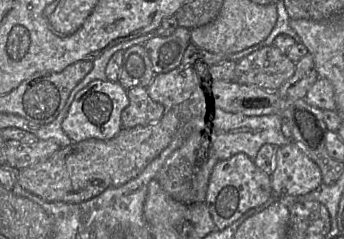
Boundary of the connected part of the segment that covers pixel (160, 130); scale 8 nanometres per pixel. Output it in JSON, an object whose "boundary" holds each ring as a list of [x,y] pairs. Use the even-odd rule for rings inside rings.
{"boundary":[[[197,90],[197,93],[181,106],[167,109],[159,121],[144,126],[122,128],[111,139],[72,142],[41,162],[17,171],[17,181],[25,190],[47,202],[81,203],[90,200],[106,189],[121,186],[136,177],[170,143],[187,119],[204,117],[212,109],[206,90]]]}

